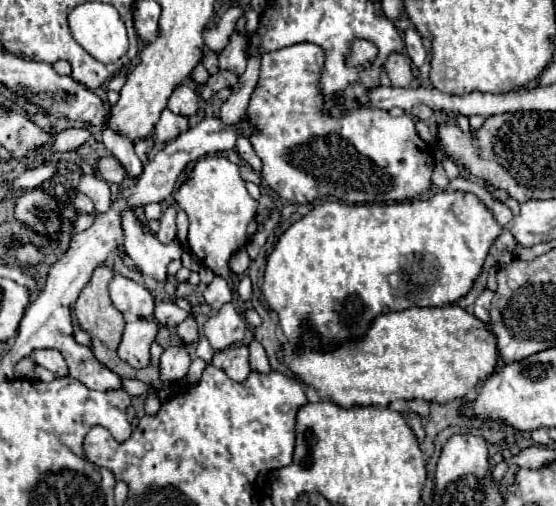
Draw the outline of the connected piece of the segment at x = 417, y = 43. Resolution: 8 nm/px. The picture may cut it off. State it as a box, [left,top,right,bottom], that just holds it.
[404,28,426,68]

